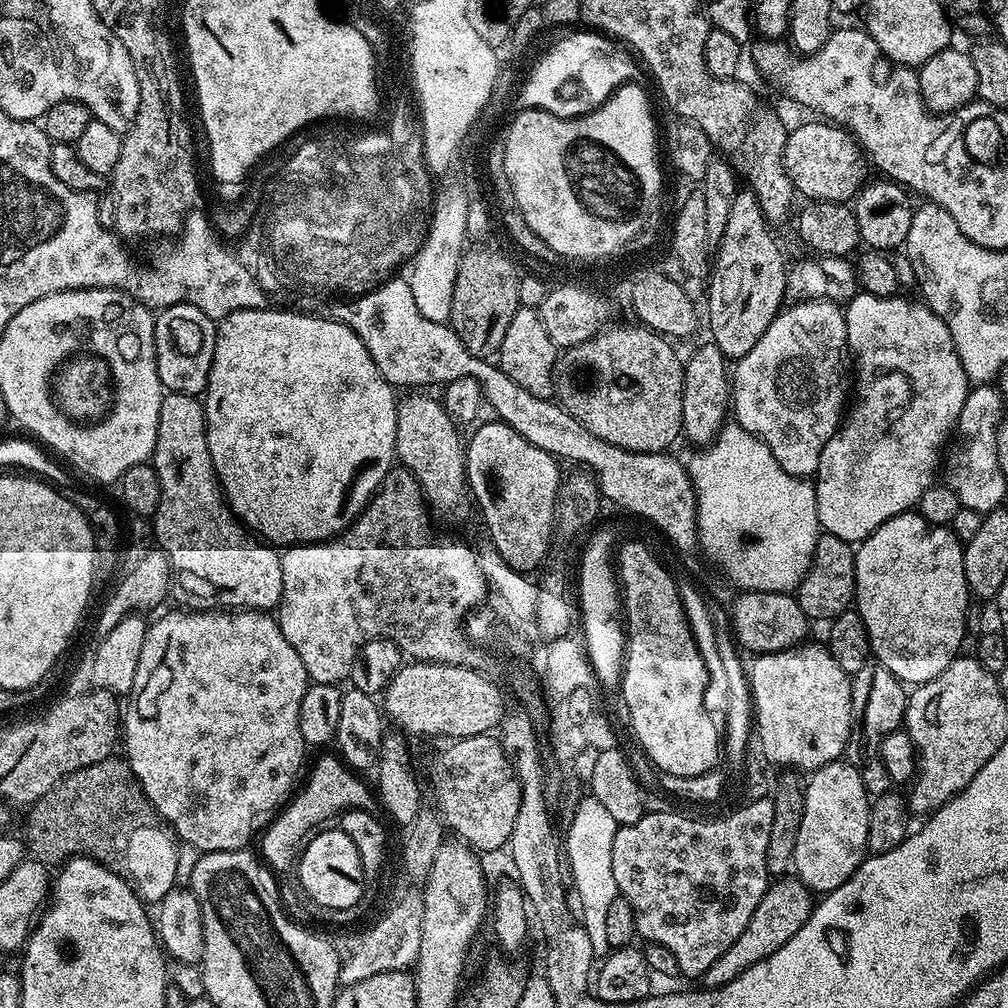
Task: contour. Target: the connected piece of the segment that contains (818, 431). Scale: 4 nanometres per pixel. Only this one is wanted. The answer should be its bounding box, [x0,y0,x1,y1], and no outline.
[730,298,848,478]

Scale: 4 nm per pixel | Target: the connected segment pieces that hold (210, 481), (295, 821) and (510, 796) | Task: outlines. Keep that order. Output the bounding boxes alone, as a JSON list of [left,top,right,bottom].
[[150,392,282,613],[259,755,378,873],[432,732,520,854]]

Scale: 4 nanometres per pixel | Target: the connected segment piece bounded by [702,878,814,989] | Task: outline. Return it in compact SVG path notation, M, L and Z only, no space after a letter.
M798 878L773 879L766 894L762 894L762 902L758 902L758 910L750 914L750 922L746 922L746 930L742 930L738 942L734 942L734 946L730 946L730 950L726 950L726 954L722 954L722 958L718 958L714 966L704 972L703 987L726 986L726 982L734 982L734 978L738 978L750 966L769 960L782 946L786 946L786 942L790 942L790 938L794 938L794 934L798 934L798 930L802 930L813 907L813 893Z

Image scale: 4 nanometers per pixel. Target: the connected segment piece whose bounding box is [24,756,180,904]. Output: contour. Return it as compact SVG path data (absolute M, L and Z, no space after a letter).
M111 756L93 766L72 771L38 798L27 812L24 837L27 849L46 866L58 866L73 856L89 857L121 876L141 901L148 904L158 904L179 881L177 841L146 798L127 759L123 757Z

